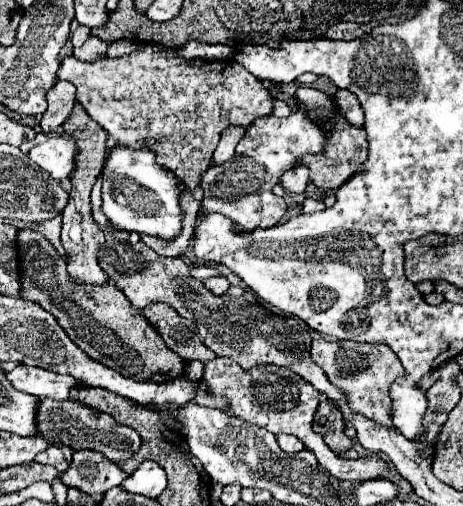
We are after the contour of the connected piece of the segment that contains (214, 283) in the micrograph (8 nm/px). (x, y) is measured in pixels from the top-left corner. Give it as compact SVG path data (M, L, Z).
M219 276L219 278L207 278L207 280L203 280L203 284L213 292L213 294L225 294L227 290L229 290L229 280L227 278L223 278L223 276Z

